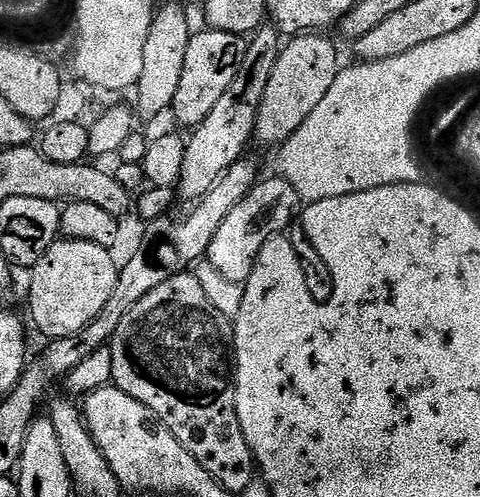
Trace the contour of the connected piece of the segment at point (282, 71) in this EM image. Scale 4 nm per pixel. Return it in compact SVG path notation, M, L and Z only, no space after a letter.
M302 34L294 36L282 47L279 58L275 62L275 70L271 70L271 82L267 82L267 90L263 94L263 102L259 106L257 119L256 143L280 146L303 126L307 114L323 102L327 90L331 90L331 82L335 82L339 71L337 64L337 48L325 34Z

